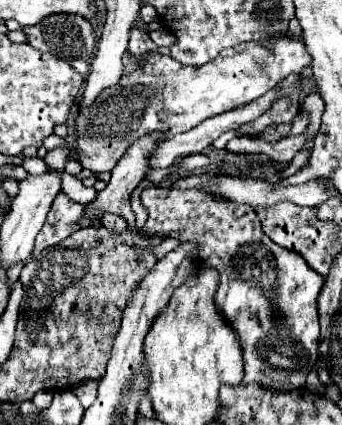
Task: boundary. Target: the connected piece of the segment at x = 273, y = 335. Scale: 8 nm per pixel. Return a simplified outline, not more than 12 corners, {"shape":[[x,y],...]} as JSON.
{"shape":[[142,192],[146,236],[198,242],[246,376],[302,388],[324,278],[254,208]]}

